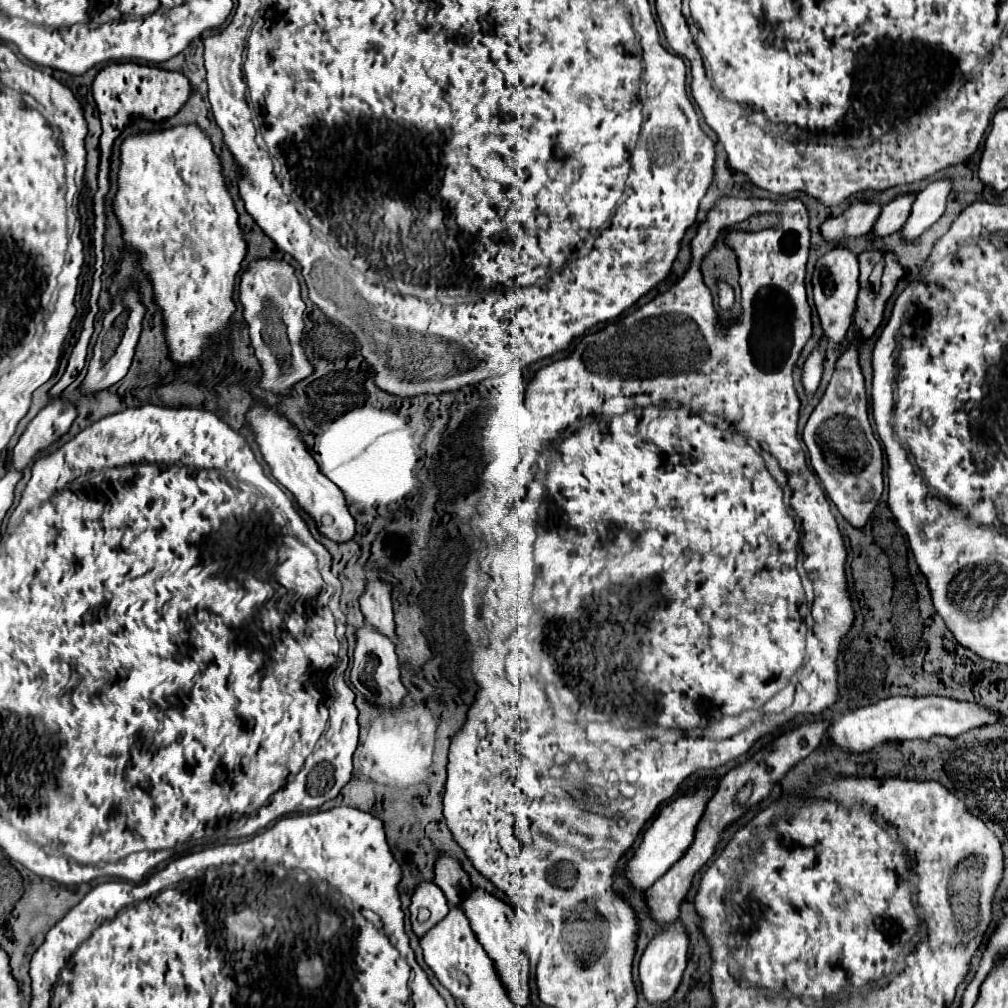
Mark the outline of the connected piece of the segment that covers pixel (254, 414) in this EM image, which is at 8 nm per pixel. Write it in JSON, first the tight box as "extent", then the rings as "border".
{"extent":[247,404,355,544],"border":[[[255,404],[247,412],[247,420],[249,420],[249,424],[255,432],[255,440],[261,448],[263,458],[271,466],[273,476],[295,496],[297,506],[313,518],[319,534],[337,542],[337,544],[353,540],[355,520],[347,510],[345,496],[341,494],[341,490],[329,478],[321,476],[319,466],[313,460],[313,456],[307,452],[299,430],[295,426],[291,426],[291,422],[287,418],[279,416],[275,410],[269,410],[261,404]]]}

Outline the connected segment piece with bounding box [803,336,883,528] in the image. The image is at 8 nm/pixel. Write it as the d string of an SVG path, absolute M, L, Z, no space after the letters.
M855 336L853 346L837 360L835 374L803 430L811 466L821 478L829 498L855 528L865 526L883 492L883 452L867 420L865 382L857 362L859 342L859 336Z

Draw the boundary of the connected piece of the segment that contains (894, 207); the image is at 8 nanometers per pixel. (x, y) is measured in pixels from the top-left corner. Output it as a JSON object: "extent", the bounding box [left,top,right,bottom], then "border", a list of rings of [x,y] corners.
{"extent":[871,194,915,238],"border":[[[911,194],[911,196],[899,196],[891,204],[887,204],[881,210],[877,222],[873,224],[871,234],[875,238],[885,238],[885,236],[889,236],[893,232],[899,232],[903,228],[903,222],[907,220],[907,216],[911,212],[913,200],[915,200],[915,196]]]}

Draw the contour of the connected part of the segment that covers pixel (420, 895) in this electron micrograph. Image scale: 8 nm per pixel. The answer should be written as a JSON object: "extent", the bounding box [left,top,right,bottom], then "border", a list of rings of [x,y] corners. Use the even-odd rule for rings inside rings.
{"extent":[409,882,449,938],"border":[[[421,882],[415,888],[409,910],[411,910],[413,932],[421,938],[421,936],[425,936],[425,932],[429,932],[433,926],[437,926],[437,922],[441,922],[441,918],[445,918],[445,914],[449,914],[449,904],[447,904],[445,894],[441,892],[441,888],[435,882]],[[419,908],[427,908],[431,912],[427,922],[417,920]]]}

